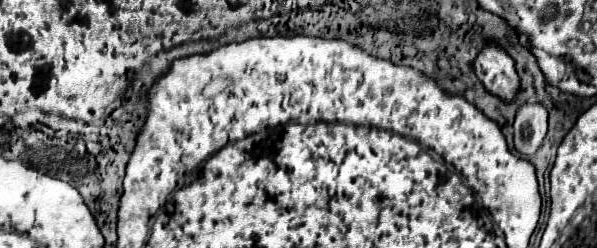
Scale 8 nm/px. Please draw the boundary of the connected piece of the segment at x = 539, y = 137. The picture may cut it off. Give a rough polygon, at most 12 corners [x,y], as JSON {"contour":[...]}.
{"contour":[[542,104],[520,106],[514,122],[514,148],[536,154],[547,131]]}

